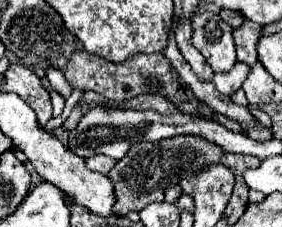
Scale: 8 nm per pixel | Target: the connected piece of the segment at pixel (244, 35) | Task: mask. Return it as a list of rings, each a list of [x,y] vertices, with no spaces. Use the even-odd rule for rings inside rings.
[[[246,21],[240,29],[234,31],[234,41],[236,41],[236,53],[238,53],[238,61],[250,63],[250,67],[258,61],[258,53],[256,53],[256,43],[260,39],[262,33],[262,25]]]

